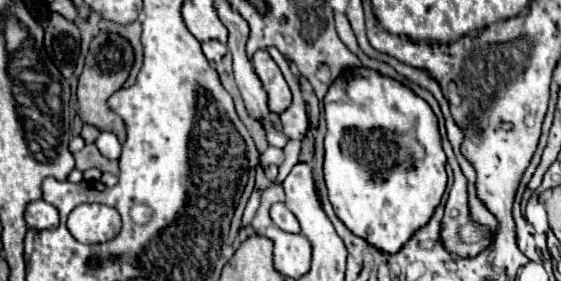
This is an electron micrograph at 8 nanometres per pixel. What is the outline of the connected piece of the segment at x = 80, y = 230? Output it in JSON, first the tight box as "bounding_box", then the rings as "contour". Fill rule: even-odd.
{"bounding_box":[67,203,121,243],"contour":[[[85,203],[69,213],[67,229],[81,243],[105,243],[121,231],[121,217],[113,207]]]}

